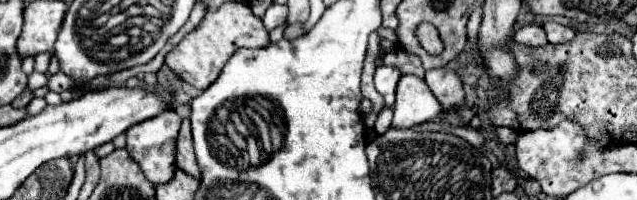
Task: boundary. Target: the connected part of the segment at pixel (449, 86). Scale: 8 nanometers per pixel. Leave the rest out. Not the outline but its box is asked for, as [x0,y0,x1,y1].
[426,69,464,109]

